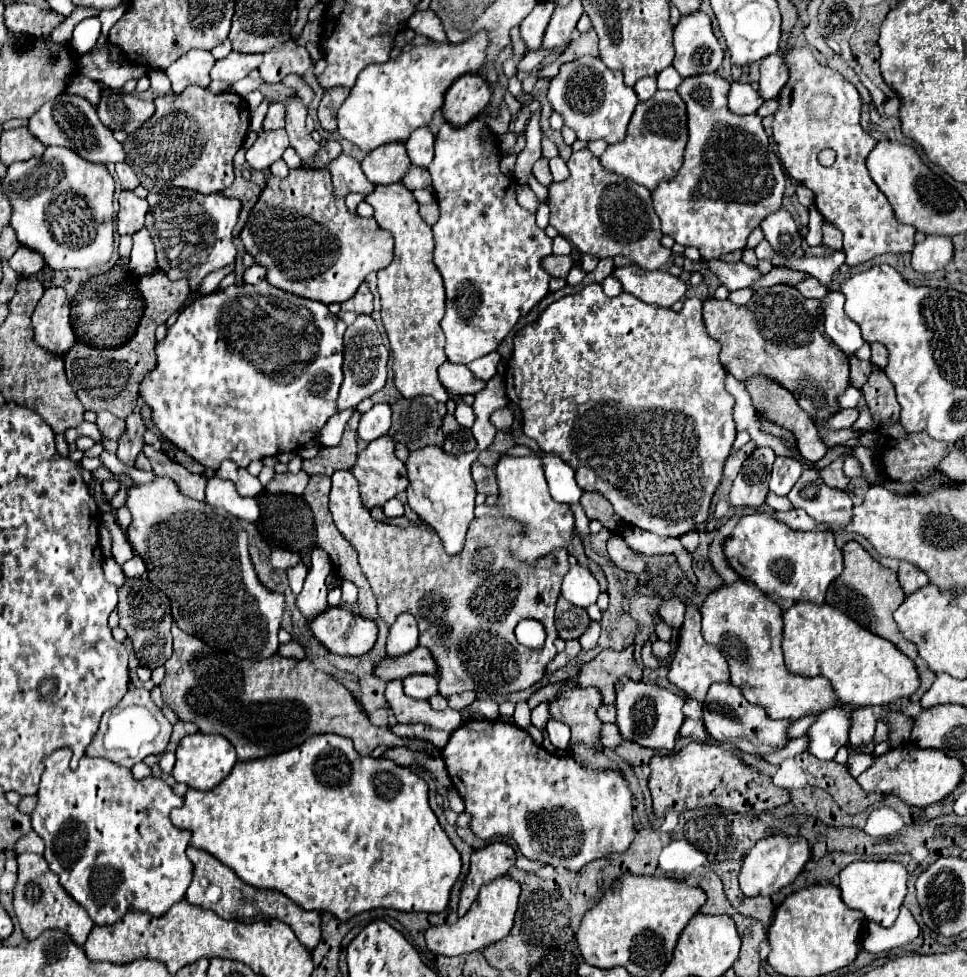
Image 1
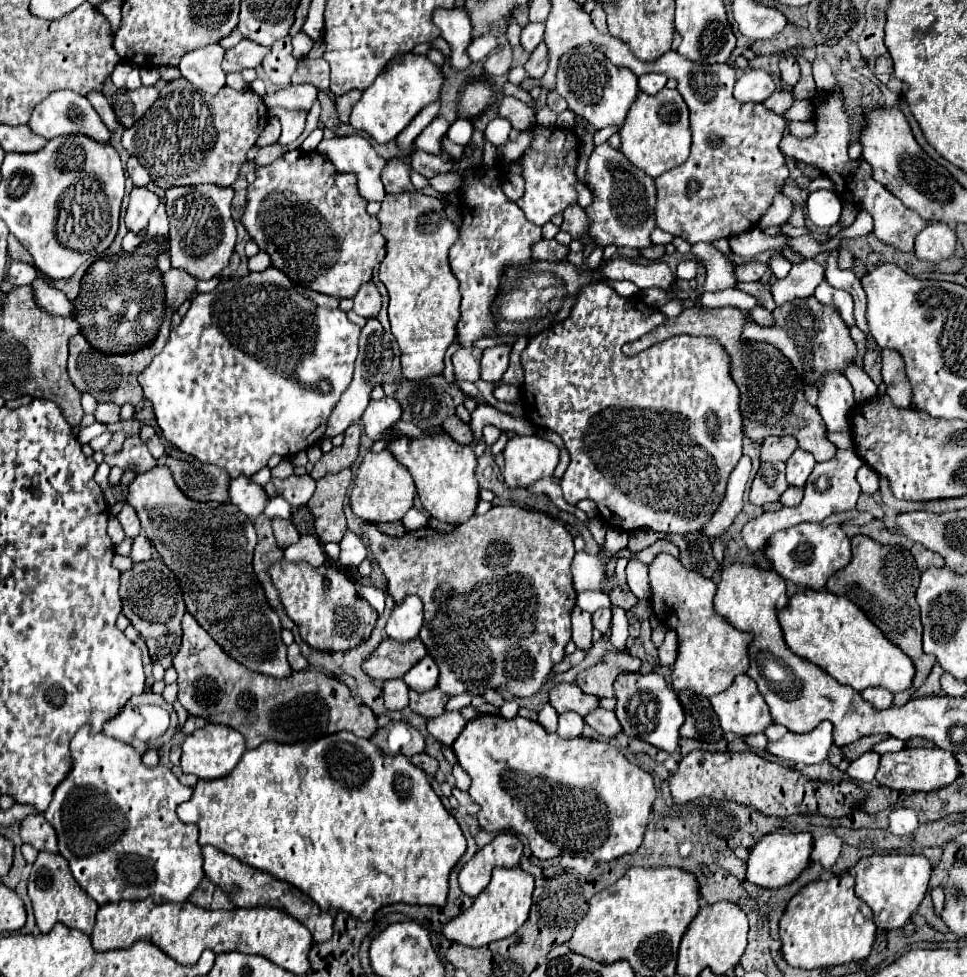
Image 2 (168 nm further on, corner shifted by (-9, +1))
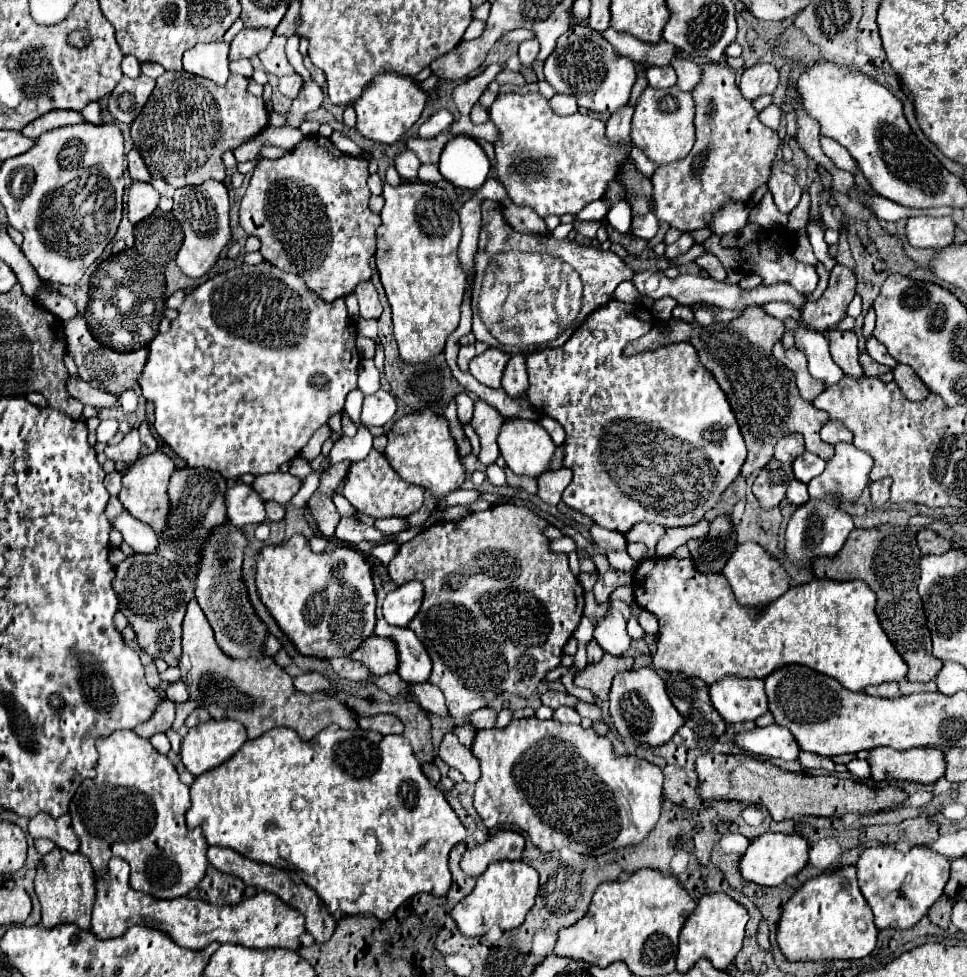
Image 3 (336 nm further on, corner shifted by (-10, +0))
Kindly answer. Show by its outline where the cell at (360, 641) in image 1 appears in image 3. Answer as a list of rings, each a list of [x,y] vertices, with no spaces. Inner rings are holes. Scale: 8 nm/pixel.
[[[300,534],[286,544],[264,548],[256,558],[256,588],[282,632],[306,656],[348,656],[374,634],[376,594],[370,562],[340,542],[330,542],[326,552],[314,554]]]

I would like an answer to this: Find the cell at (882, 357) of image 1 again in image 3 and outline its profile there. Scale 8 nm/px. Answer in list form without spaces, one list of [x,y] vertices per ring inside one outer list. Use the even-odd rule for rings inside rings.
[[[898,364],[894,368],[894,382],[908,400],[924,400],[928,396],[928,390],[924,388],[922,380],[916,376],[916,372],[910,366]]]

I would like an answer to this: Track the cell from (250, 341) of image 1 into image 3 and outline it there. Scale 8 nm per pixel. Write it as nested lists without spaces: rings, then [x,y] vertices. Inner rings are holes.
[[[262,262],[256,266],[242,264],[240,268],[232,268],[224,274],[218,274],[204,284],[200,284],[196,290],[192,290],[184,304],[178,308],[178,318],[172,320],[172,326],[166,334],[158,334],[150,342],[150,358],[148,364],[144,366],[144,372],[140,374],[140,388],[142,396],[150,400],[156,408],[156,420],[154,428],[160,434],[160,438],[180,456],[188,462],[190,468],[210,468],[220,472],[226,480],[236,480],[242,474],[268,474],[276,472],[280,464],[296,458],[300,450],[306,446],[306,442],[312,438],[314,430],[324,426],[328,418],[336,412],[342,412],[346,394],[356,388],[356,378],[358,378],[358,366],[362,356],[356,350],[356,324],[352,318],[348,318],[344,298],[338,298],[334,302],[322,300],[316,292],[312,292],[304,280],[300,280],[294,274],[282,272],[270,262]]]

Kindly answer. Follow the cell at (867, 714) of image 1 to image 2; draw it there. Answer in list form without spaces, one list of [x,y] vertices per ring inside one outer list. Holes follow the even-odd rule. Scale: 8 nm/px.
[[[867,687],[861,691],[861,695],[865,701],[873,703],[877,709],[887,709],[893,703],[893,693],[885,691],[883,687]]]

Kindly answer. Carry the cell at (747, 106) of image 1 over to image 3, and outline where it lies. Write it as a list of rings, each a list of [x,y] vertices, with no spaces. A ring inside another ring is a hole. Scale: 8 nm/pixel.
[[[756,64],[744,70],[738,88],[746,100],[756,100],[758,96],[772,94],[776,86],[778,86],[778,70],[772,64]]]

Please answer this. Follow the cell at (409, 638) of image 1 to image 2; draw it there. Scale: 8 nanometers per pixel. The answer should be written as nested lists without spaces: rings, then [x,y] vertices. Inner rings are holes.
[[[407,595],[401,603],[395,605],[393,613],[387,619],[387,635],[395,641],[409,641],[419,635],[423,625],[423,603],[415,595]]]

